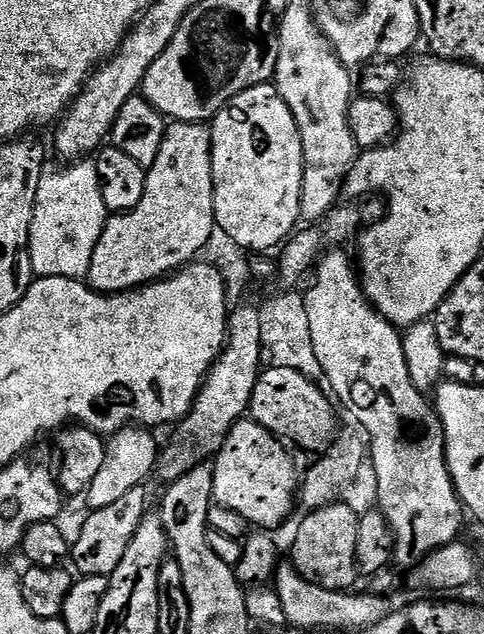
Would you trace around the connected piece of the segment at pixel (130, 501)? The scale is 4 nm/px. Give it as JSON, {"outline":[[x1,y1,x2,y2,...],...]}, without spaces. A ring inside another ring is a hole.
{"outline":[[137,486,127,493,120,494,118,498,112,502,108,502,103,508,93,509,89,514,90,517,83,522,78,528,78,533,72,536,72,543,68,548,68,556,72,561,74,559,73,567,79,568,79,573,82,576,104,576,109,578,109,576,116,570,116,566,120,566,120,558,124,558,124,550,128,550,128,542,132,542,132,538,136,534,136,530,142,517,146,514,148,510,148,505,146,505,146,492,145,487]]}

